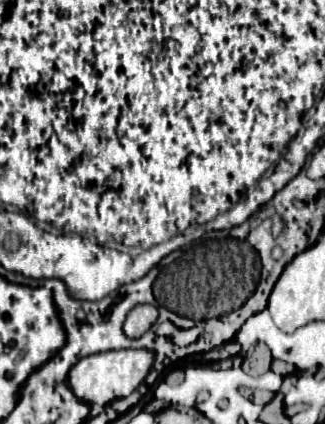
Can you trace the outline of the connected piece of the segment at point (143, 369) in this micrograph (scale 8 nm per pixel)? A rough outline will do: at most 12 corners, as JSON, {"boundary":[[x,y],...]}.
{"boundary":[[149,349],[81,359],[73,393],[107,405],[133,393],[153,365]]}

